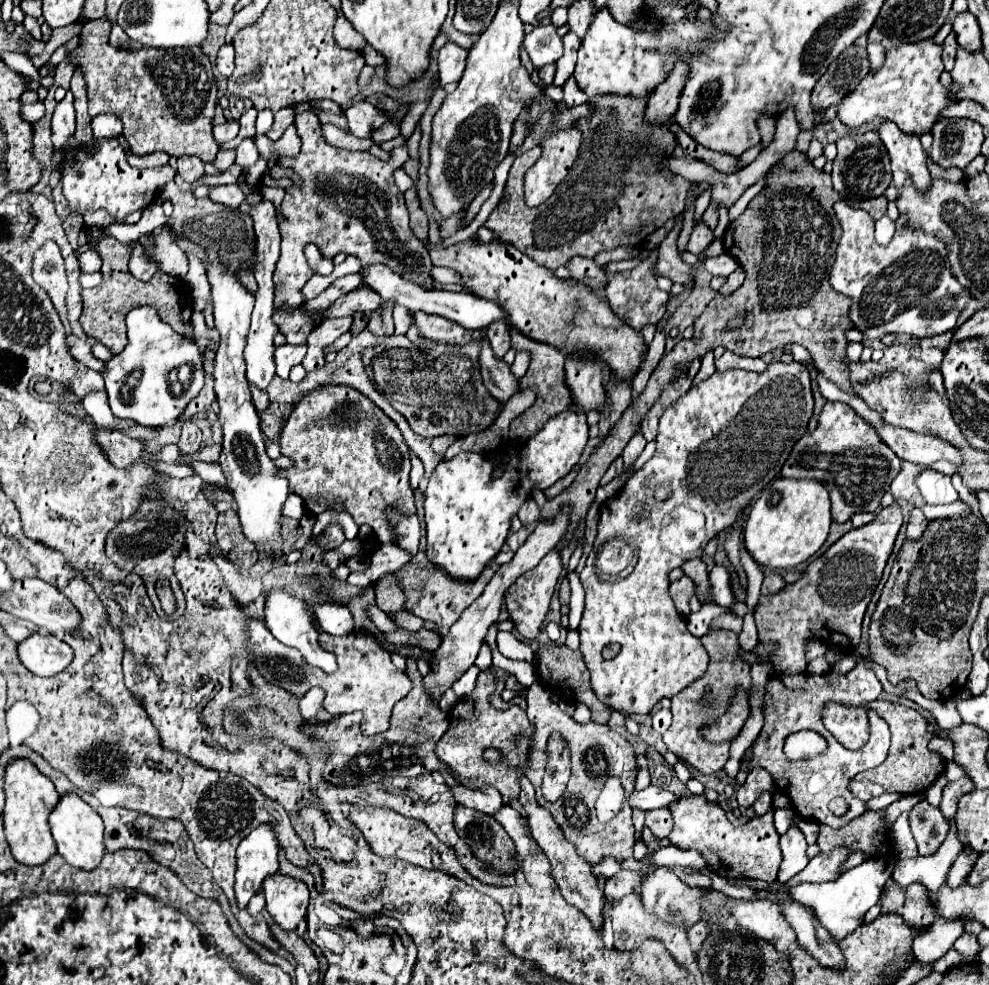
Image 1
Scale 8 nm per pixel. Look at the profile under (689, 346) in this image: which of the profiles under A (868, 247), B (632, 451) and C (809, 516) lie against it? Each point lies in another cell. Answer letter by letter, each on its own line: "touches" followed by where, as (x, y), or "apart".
A: touches (833, 263)
B: touches (627, 442)
C: apart

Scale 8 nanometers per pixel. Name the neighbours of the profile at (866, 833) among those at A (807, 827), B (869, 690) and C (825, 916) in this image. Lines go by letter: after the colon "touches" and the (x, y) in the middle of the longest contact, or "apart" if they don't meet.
A: touches (818, 834)
B: touches (844, 824)
C: touches (880, 856)

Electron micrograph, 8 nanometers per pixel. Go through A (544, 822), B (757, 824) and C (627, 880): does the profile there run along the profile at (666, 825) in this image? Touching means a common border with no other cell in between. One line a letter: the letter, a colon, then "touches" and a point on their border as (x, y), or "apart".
A: apart
B: touches (673, 822)
C: apart

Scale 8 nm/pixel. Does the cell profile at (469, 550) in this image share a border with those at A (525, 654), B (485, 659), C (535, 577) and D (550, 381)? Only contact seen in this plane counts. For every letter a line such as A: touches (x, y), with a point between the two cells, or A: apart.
A: apart
B: apart
C: apart
D: touches (542, 424)

